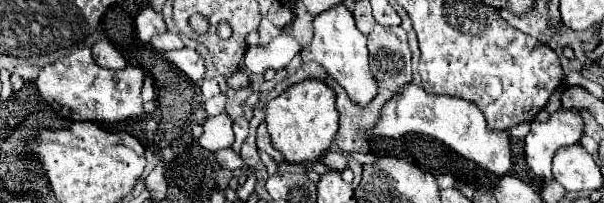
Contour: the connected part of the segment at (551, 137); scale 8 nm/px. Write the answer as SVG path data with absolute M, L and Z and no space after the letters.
M557 110L547 122L531 122L531 130L525 136L525 160L535 176L541 180L551 180L551 160L553 154L563 146L573 146L579 142L585 122L579 110Z

